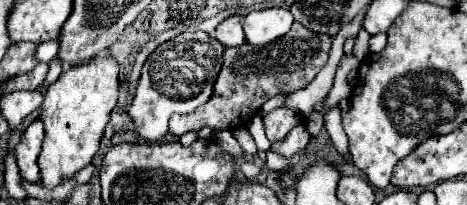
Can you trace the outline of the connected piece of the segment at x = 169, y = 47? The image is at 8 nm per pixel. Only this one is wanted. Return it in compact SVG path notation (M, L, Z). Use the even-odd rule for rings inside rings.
M205 31L181 33L171 41L159 45L147 59L137 83L129 115L137 127L137 133L145 141L161 141L167 135L167 123L173 113L193 113L199 105L207 103L217 75L221 71L225 47Z

